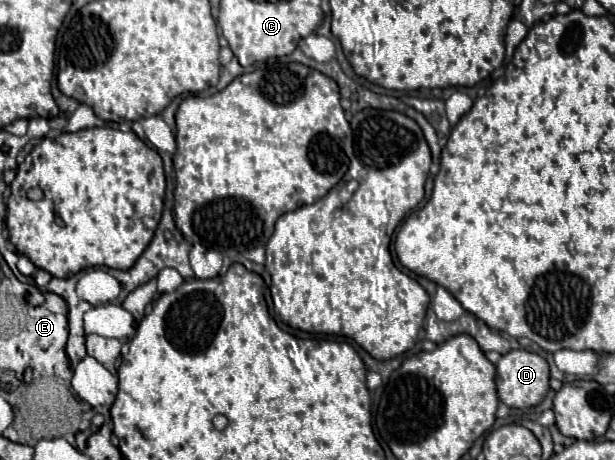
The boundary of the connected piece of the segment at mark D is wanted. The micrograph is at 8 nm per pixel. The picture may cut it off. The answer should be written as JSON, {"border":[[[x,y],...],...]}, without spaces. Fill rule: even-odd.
{"border":[[[510,350],[496,364],[498,398],[510,408],[536,406],[548,392],[548,362],[534,352]]]}

